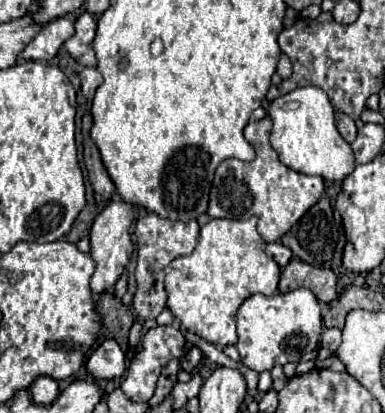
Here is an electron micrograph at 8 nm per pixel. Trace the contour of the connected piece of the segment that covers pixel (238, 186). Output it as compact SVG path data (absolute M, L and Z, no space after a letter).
M263 117L261 121L249 123L245 127L245 139L253 145L257 157L251 163L243 163L239 159L225 159L219 163L213 179L213 187L209 193L209 217L223 219L249 219L257 215L259 233L267 243L279 241L323 195L323 179L301 175L289 167L285 167L277 153L269 143L271 119Z

